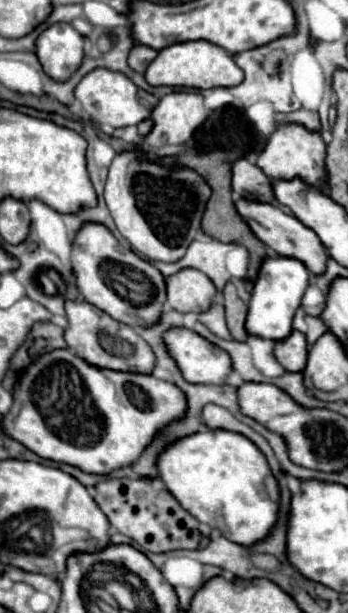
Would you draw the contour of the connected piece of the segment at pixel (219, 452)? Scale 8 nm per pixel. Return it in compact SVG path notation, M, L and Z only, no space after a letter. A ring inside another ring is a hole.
M227 429L199 431L169 443L157 457L157 475L167 491L197 521L217 527L239 545L261 539L277 519L279 489L263 453L243 435Z

